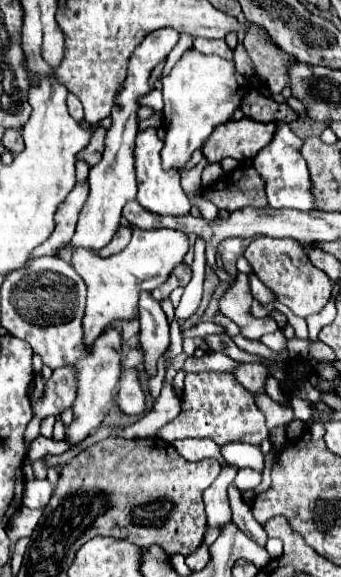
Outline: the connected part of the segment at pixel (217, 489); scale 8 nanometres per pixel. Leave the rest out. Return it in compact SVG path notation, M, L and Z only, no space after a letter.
M227 464L221 468L217 480L205 490L203 502L205 502L205 512L207 512L207 524L211 528L221 528L229 524L231 520L231 510L229 510L229 498L227 498L227 488L233 482L237 474L237 468Z

